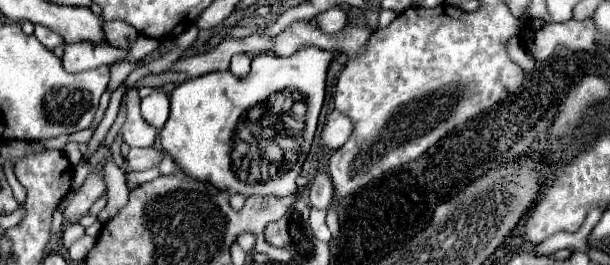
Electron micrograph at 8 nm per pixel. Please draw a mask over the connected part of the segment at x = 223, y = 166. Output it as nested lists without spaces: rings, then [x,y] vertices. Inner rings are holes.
[[[304,46],[300,48],[296,54],[292,56],[274,56],[274,54],[260,54],[252,60],[252,68],[248,72],[246,78],[236,78],[232,76],[228,70],[226,72],[210,72],[206,76],[200,76],[200,78],[190,78],[186,82],[182,82],[180,86],[174,88],[172,96],[170,96],[170,118],[168,122],[164,124],[162,132],[160,132],[160,142],[164,146],[164,150],[176,160],[176,164],[182,168],[184,174],[188,174],[190,178],[196,178],[196,180],[202,180],[202,182],[210,182],[218,188],[224,188],[224,190],[230,190],[232,194],[244,194],[244,196],[252,196],[252,194],[274,194],[274,196],[290,196],[290,194],[296,194],[298,188],[296,188],[296,178],[300,176],[300,170],[302,170],[302,164],[310,152],[310,144],[312,144],[312,138],[314,138],[314,132],[316,132],[316,124],[318,124],[318,116],[320,116],[320,108],[324,104],[324,92],[326,92],[326,72],[328,72],[328,66],[332,64],[332,58],[334,58],[334,52],[328,52],[328,50],[322,50],[322,48],[316,48],[316,46]]]

